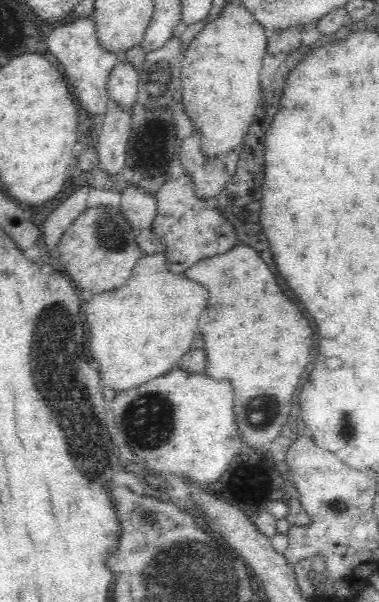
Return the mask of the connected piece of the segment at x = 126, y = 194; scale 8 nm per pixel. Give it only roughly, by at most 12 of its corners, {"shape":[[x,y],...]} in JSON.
{"shape":[[130,185],[119,208],[131,227],[149,228],[157,213],[156,194]]}

